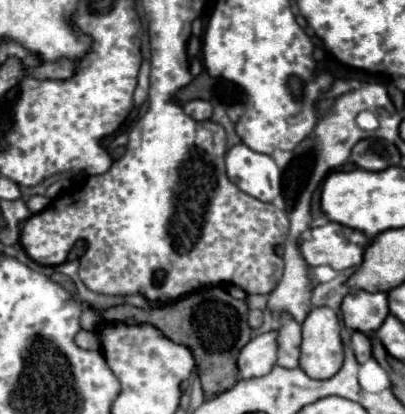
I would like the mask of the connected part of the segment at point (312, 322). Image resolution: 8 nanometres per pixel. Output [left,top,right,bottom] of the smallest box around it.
[299,308,343,378]

